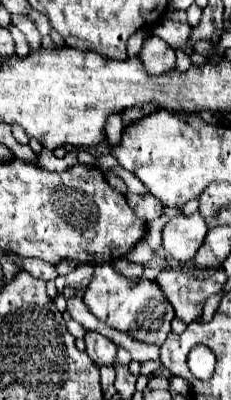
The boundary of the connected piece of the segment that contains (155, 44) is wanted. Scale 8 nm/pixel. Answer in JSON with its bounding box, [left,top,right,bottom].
[139,36,175,76]

